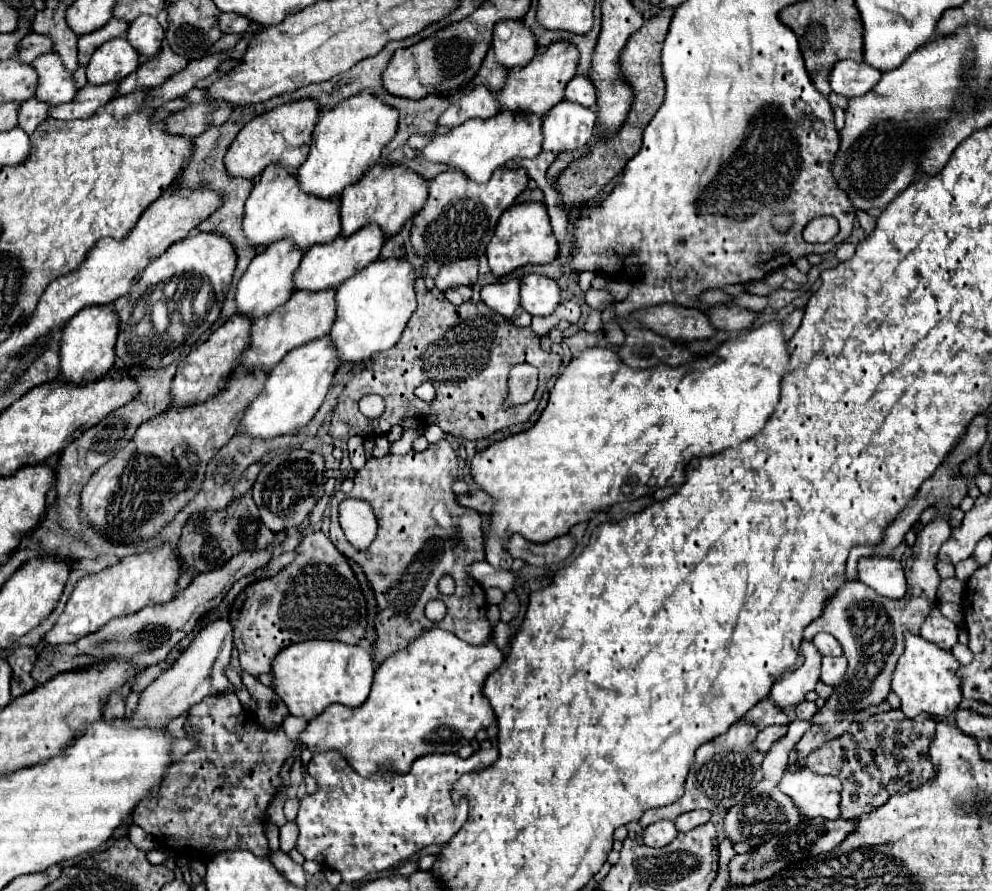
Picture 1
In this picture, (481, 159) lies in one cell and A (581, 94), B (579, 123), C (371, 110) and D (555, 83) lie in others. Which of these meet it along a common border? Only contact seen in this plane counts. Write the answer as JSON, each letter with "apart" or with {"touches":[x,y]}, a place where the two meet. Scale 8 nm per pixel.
{"A":"apart","B":{"touches":[542,134]},"C":"apart","D":{"touches":[522,112]}}

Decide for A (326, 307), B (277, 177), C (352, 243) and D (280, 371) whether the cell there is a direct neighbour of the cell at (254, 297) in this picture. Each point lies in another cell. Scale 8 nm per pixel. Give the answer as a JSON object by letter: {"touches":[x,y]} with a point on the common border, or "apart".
{"A":{"touches":[276,308]},"B":{"touches":[282,238]},"C":{"touches":[296,270]},"D":"apart"}

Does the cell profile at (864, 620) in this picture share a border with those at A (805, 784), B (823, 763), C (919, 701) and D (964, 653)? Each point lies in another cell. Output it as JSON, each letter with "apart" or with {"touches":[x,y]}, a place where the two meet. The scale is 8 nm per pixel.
{"A":{"touches":[793,771]},"B":{"touches":[828,742]},"C":{"touches":[900,656]},"D":"apart"}

